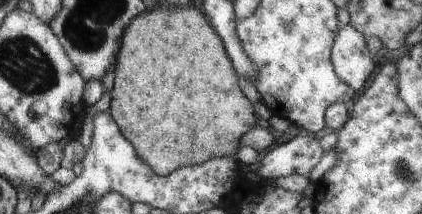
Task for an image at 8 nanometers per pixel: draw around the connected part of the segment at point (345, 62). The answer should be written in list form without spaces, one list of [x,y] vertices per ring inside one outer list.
[[[349,24],[339,27],[330,49],[330,62],[336,76],[354,93],[365,86],[374,70],[373,59],[362,34]]]

